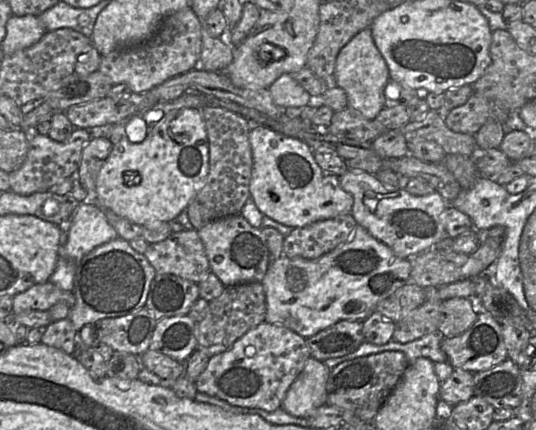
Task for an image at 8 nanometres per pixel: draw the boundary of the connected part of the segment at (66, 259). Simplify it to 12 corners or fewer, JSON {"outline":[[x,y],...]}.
{"outline":[[95,201],[69,220],[49,281],[73,292],[82,258],[118,237]]}

